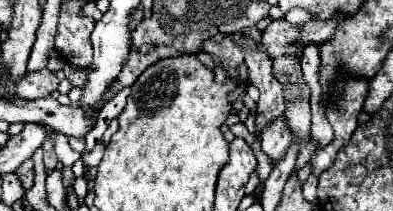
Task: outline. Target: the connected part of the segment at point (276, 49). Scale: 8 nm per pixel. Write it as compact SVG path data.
M278 19L278 21L272 21L264 33L262 33L262 43L260 47L270 55L270 57L276 57L276 55L286 55L286 53L296 53L298 57L302 55L296 47L290 47L290 43L294 43L298 39L302 29L296 29L292 27L290 23L286 23L286 19Z

